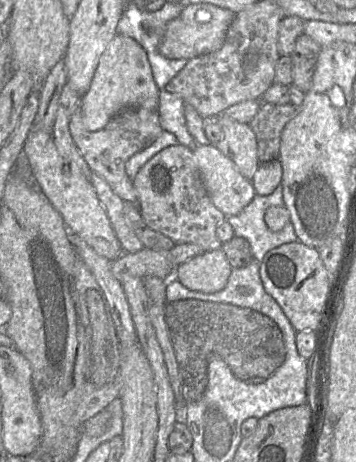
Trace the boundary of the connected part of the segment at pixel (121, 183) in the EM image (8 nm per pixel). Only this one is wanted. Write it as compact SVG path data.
M79 103L79 108L71 116L69 131L92 173L103 178L124 202L137 205L137 192L133 180L126 173L125 165L132 155L149 147L163 131L158 112L145 108L127 108L116 114L103 129L90 132L84 127Z

